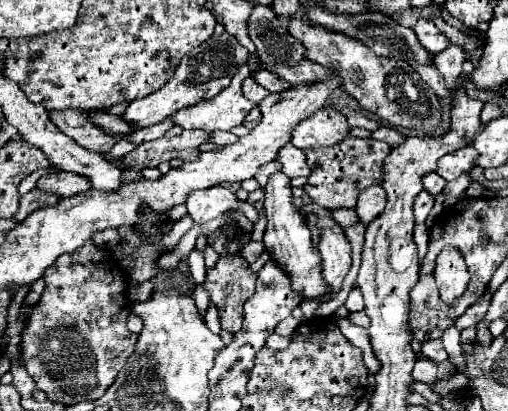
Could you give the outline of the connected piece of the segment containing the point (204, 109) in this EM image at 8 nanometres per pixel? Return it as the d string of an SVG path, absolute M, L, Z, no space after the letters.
M242 64L238 68L241 69L238 75L233 77L230 86L224 88L218 96L206 102L198 102L190 108L182 108L168 120L180 128L202 128L208 132L232 130L234 126L240 126L254 104L242 94L242 79L249 77L249 67Z

